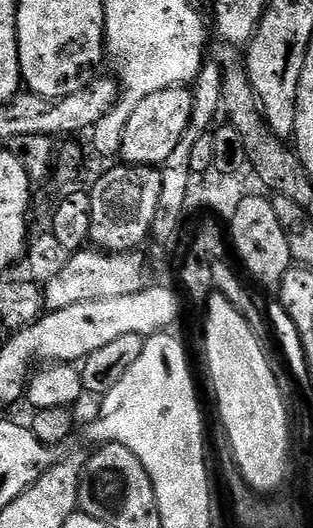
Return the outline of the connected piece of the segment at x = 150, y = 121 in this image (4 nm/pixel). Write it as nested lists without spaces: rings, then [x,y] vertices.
[[[183,86],[149,94],[135,107],[133,114],[129,114],[129,122],[125,122],[122,159],[128,164],[162,166],[191,124],[191,98],[192,93]]]

